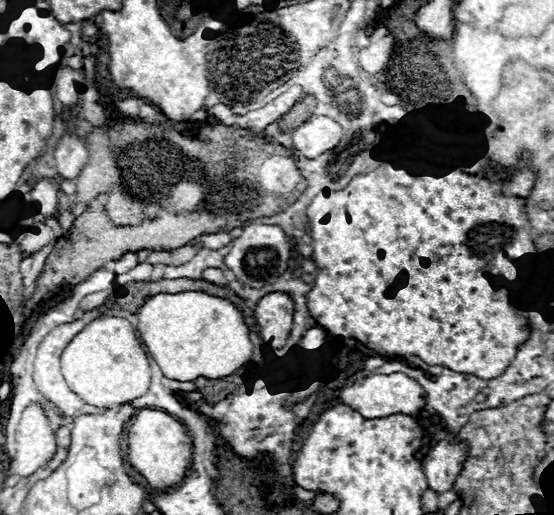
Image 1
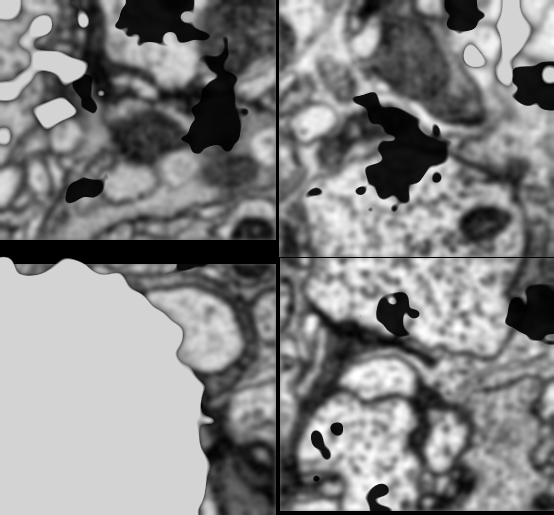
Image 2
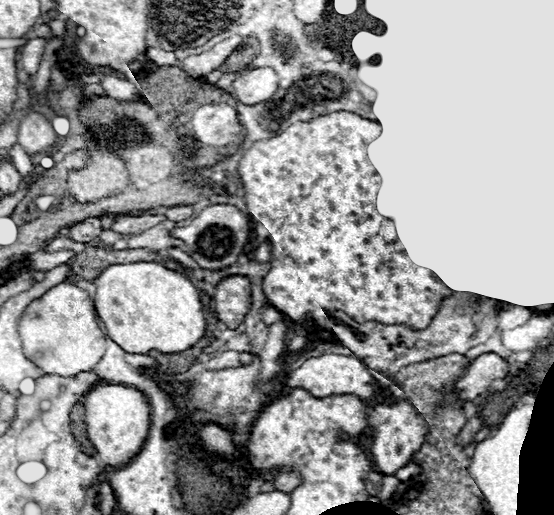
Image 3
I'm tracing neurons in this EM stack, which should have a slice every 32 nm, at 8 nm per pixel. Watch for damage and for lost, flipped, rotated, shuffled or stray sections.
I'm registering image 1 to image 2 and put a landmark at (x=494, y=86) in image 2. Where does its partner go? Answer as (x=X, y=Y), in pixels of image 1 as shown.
(x=500, y=100)

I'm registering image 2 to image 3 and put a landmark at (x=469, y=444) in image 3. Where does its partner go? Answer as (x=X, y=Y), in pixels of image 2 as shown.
(x=544, y=466)

